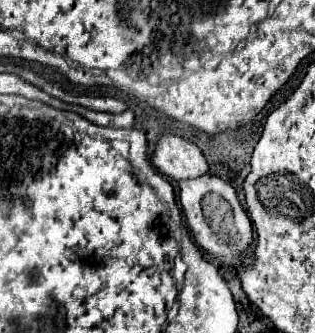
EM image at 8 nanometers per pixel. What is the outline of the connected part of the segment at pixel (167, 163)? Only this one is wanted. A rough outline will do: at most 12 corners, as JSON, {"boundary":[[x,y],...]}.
{"boundary":[[163,135],[153,165],[173,181],[209,171],[201,149]]}

